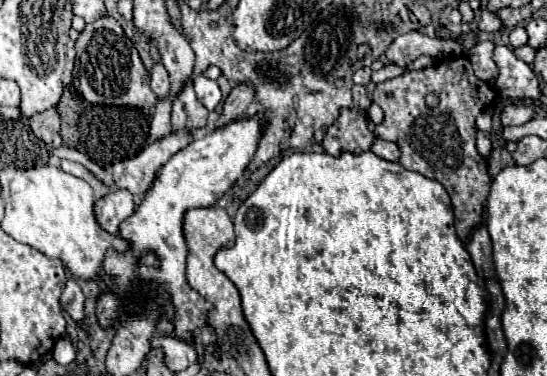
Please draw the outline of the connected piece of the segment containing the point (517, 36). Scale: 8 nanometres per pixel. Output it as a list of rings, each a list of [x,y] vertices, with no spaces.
[[[516,25],[516,27],[510,31],[510,43],[512,43],[512,47],[518,49],[518,47],[526,45],[526,41],[528,41],[528,35],[526,35],[524,25]]]

